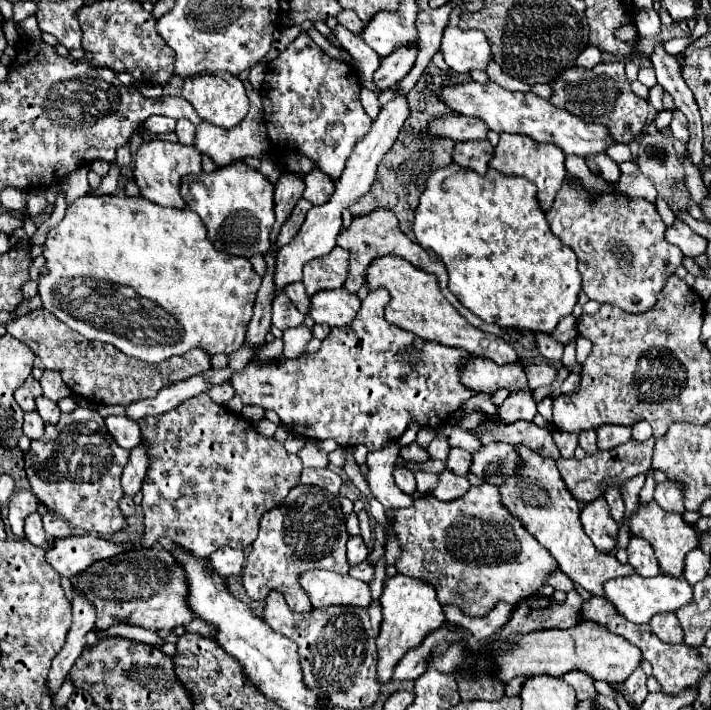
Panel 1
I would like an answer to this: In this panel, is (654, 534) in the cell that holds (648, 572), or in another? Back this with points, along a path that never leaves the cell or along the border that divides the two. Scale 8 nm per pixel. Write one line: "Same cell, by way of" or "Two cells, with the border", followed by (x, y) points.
Two cells, with the border (631, 535), (636, 536), (637, 538), (642, 538), (643, 540), (646, 540), (647, 542), (649, 542), (649, 544), (651, 544), (662, 573)

